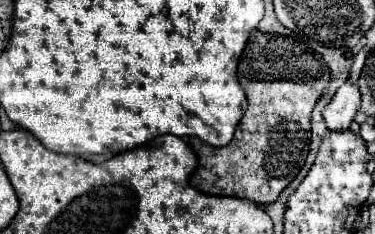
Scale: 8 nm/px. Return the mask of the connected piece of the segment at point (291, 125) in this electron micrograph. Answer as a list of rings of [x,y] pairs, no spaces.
[[[253,30],[249,36],[249,42],[243,50],[239,72],[237,72],[239,84],[245,90],[245,96],[249,100],[249,108],[245,110],[237,130],[235,138],[223,146],[213,148],[209,144],[201,144],[197,148],[197,170],[191,176],[191,186],[213,196],[235,196],[245,198],[255,204],[267,204],[275,202],[283,188],[299,174],[307,152],[309,152],[309,138],[311,138],[311,110],[315,102],[325,94],[329,84],[329,68],[323,62],[323,58],[311,50],[303,40],[293,36],[281,36],[281,34],[263,34],[259,30]]]

